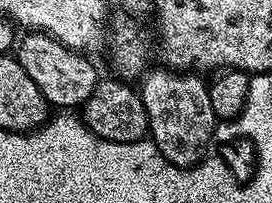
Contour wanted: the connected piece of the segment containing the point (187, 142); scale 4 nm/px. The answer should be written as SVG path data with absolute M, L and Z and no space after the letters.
M160 65L157 71L150 71L143 76L144 84L139 84L138 87L148 114L148 135L152 142L158 145L158 149L162 153L162 157L166 157L166 161L179 167L195 167L208 154L212 134L215 133L218 122L214 108L210 106L208 83L200 80L203 78L199 74L169 69L164 65Z

